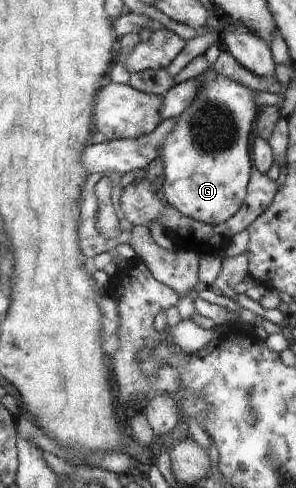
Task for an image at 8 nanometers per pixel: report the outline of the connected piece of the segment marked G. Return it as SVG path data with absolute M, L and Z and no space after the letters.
M212 66L208 72L195 79L202 80L202 90L198 98L189 105L178 118L175 128L165 141L162 161L164 162L164 194L171 205L183 216L205 225L221 225L239 209L250 194L250 182L254 165L254 144L257 137L256 126L263 107L256 102L255 91L217 74Z

